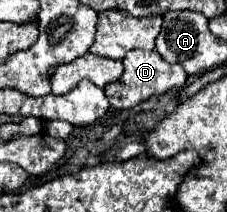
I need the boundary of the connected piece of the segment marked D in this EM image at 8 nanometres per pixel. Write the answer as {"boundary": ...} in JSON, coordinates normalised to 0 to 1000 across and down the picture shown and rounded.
{"boundary":[[[577,236],[551,274],[542,274],[542,358],[507,387],[489,387],[480,406],[463,406],[463,443],[471,472],[489,481],[498,509],[586,509],[604,500],[621,472],[648,472],[674,443],[718,443],[753,415],[797,415],[824,377],[815,330],[797,330],[797,311],[780,302],[744,302],[727,292],[683,236],[639,245],[639,236]]]}

